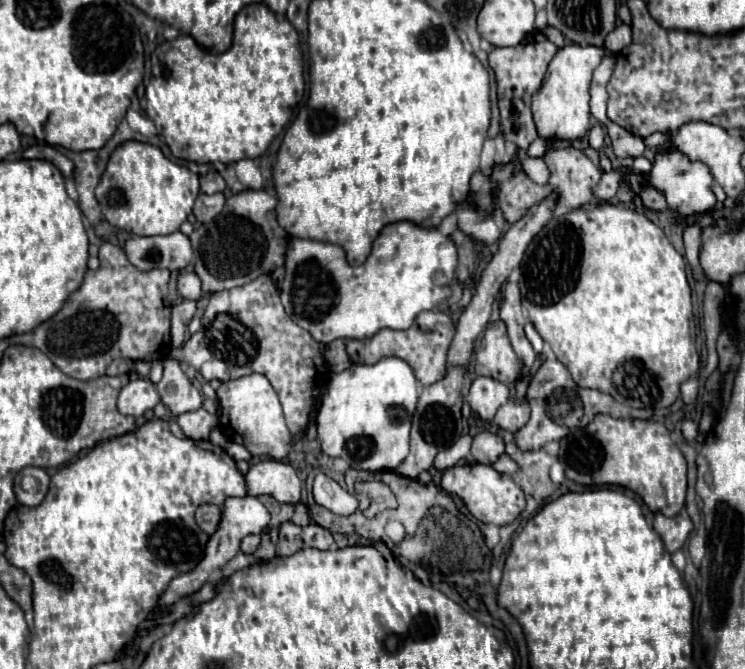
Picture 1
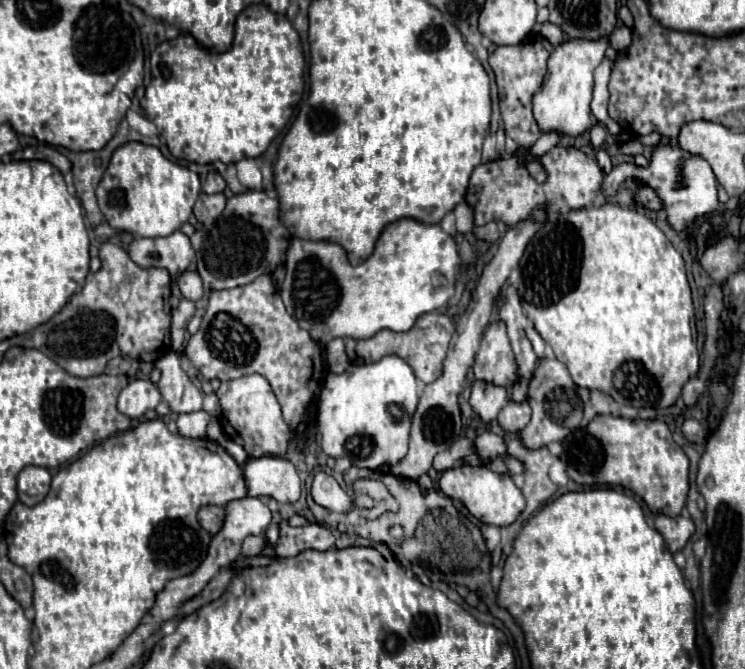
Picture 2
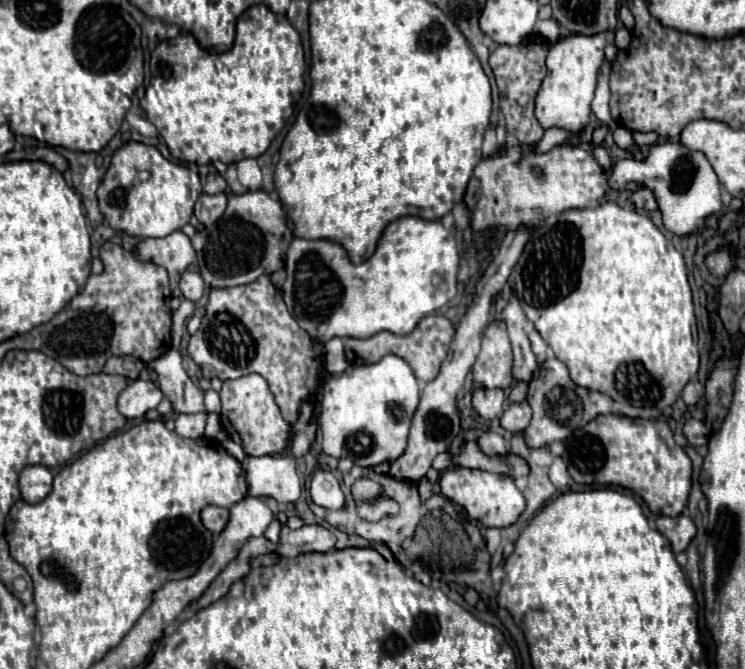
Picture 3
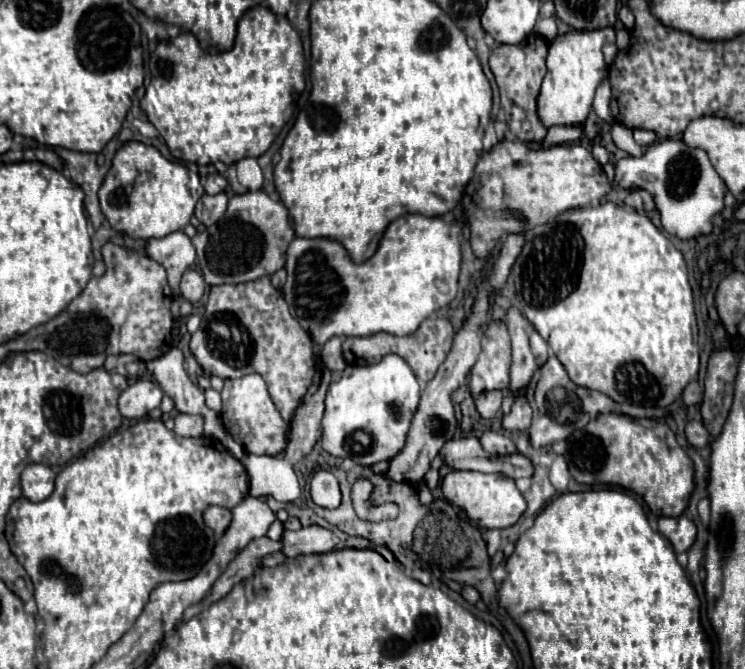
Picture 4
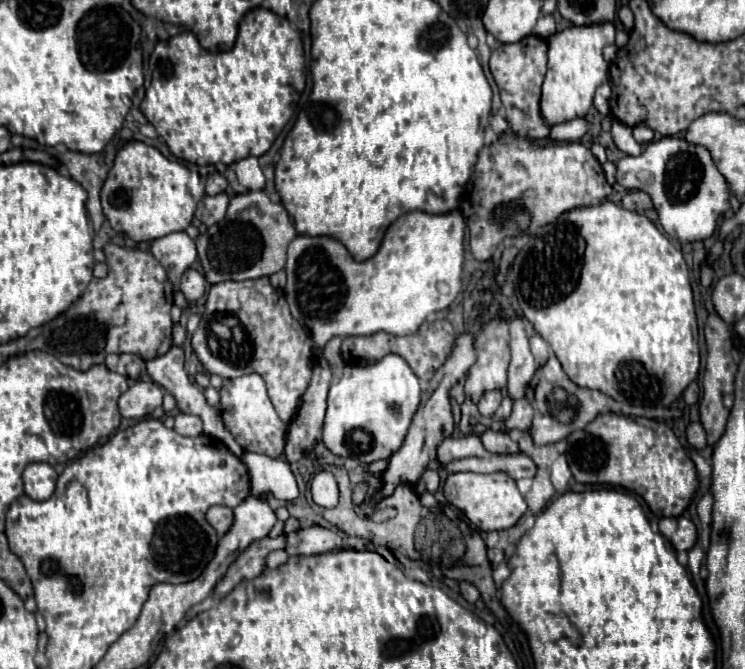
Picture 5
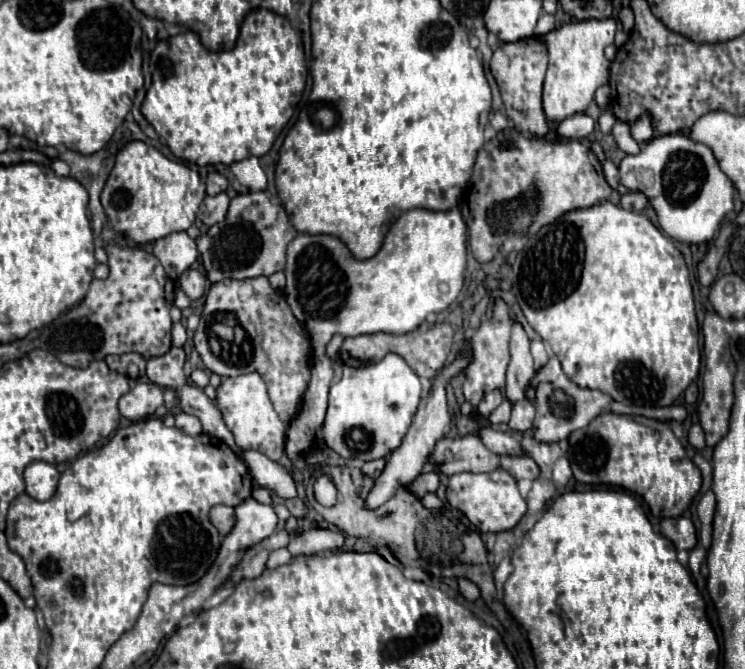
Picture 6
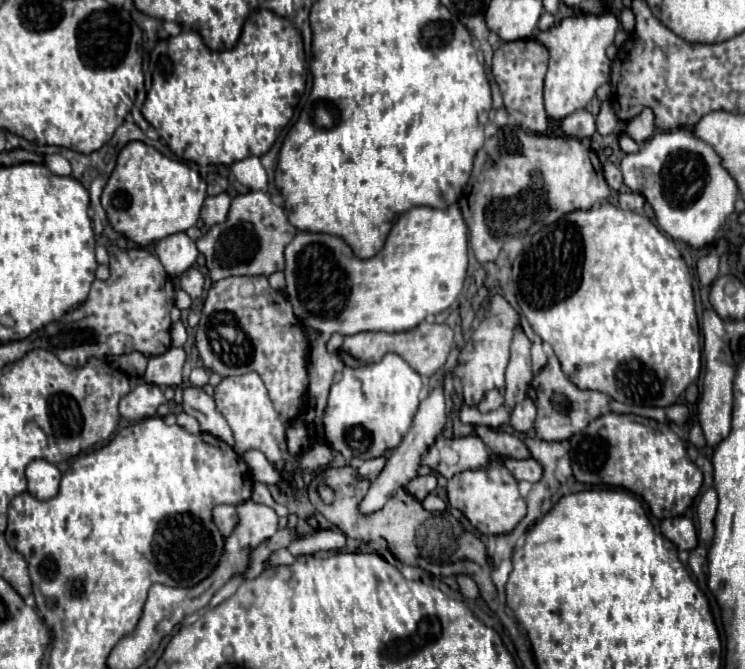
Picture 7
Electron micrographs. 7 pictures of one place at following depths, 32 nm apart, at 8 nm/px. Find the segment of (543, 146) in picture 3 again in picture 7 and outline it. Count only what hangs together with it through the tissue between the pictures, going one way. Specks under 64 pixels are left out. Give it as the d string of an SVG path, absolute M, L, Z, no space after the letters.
M576 110L574 114L562 120L560 130L564 136L590 138L594 134L594 116L588 110Z

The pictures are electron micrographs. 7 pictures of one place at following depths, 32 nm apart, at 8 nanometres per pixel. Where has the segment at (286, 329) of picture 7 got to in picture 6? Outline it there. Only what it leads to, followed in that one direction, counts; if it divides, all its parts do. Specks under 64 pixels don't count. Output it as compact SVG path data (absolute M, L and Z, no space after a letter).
M266 276L212 284L200 316L200 326L194 332L194 348L204 366L222 378L248 372L262 374L270 400L282 422L290 422L298 414L310 382L312 344L308 332L292 316L282 292L274 290Z

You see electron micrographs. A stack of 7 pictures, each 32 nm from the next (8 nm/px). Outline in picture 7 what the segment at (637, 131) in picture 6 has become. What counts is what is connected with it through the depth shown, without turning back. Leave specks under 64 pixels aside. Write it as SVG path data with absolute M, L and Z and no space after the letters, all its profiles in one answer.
M636 116L634 120L630 120L626 130L628 130L628 136L636 142L644 142L652 136L652 124L646 124L644 116Z

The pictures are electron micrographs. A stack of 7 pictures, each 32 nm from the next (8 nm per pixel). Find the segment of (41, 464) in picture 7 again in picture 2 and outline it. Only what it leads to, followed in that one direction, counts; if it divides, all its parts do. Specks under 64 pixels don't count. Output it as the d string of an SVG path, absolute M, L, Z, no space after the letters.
M28 466L18 476L18 500L22 504L38 504L50 490L50 472L40 466Z

